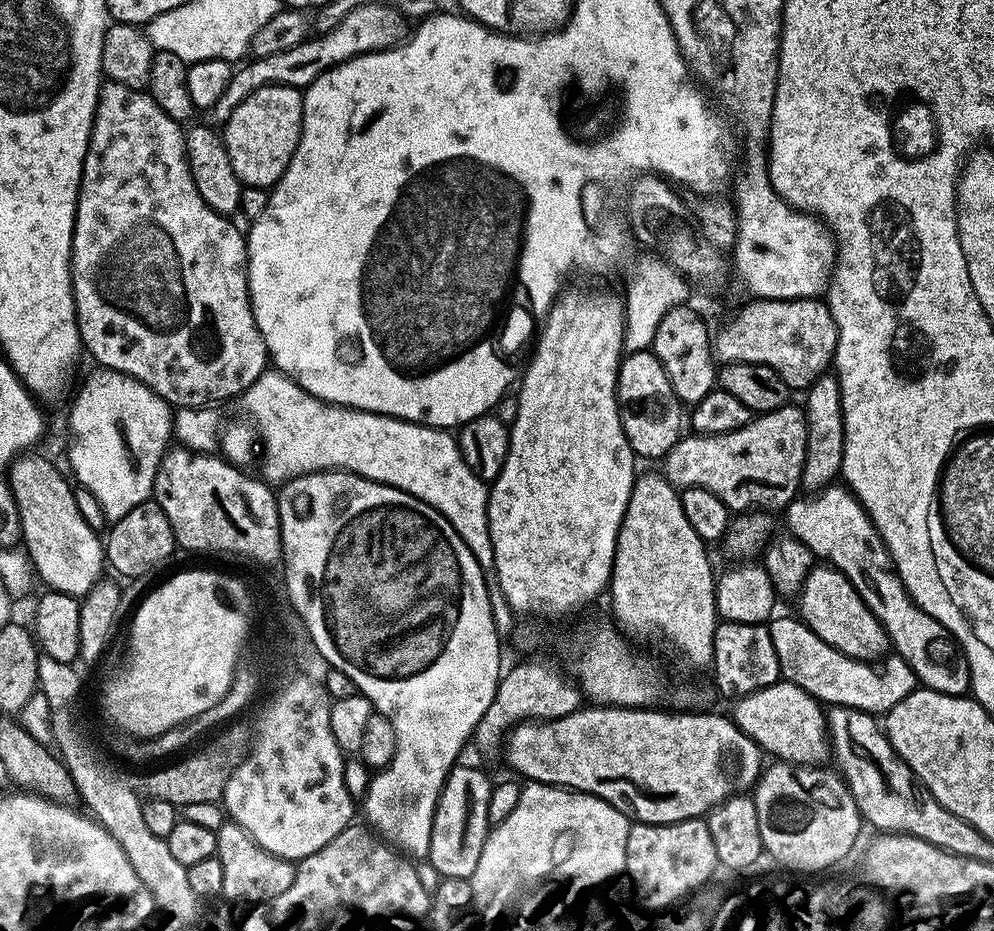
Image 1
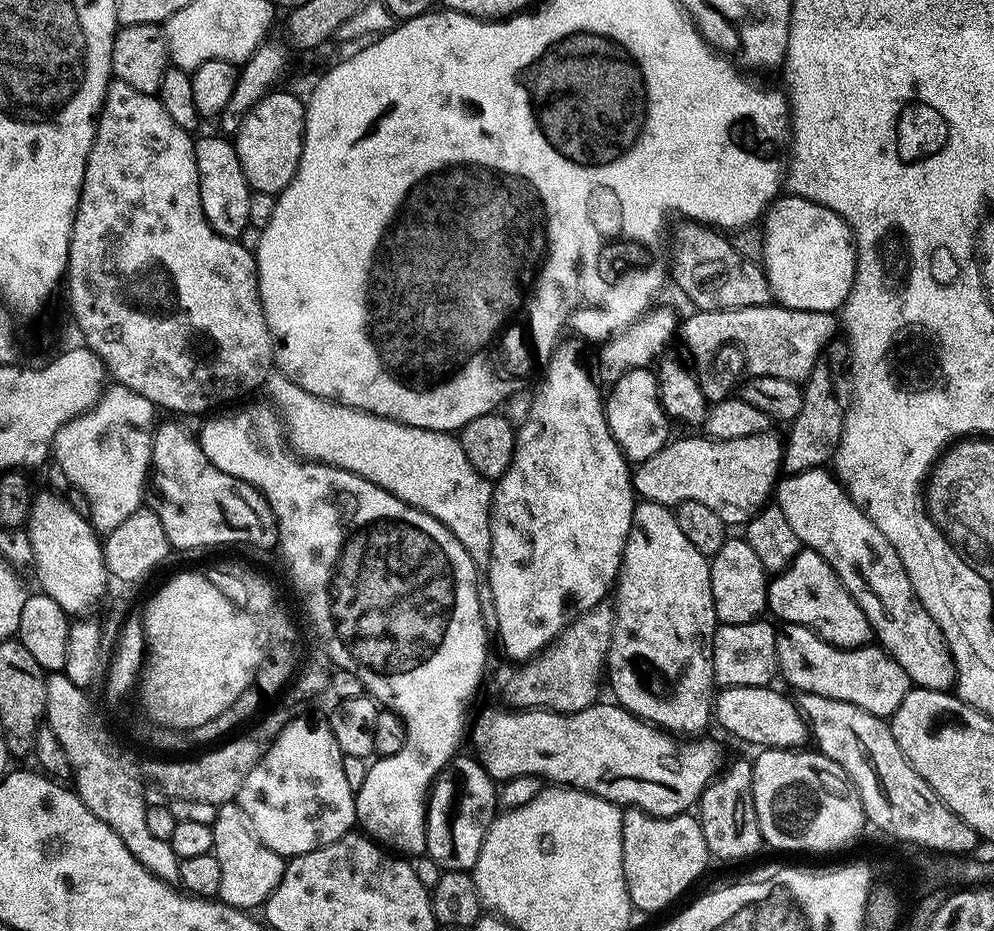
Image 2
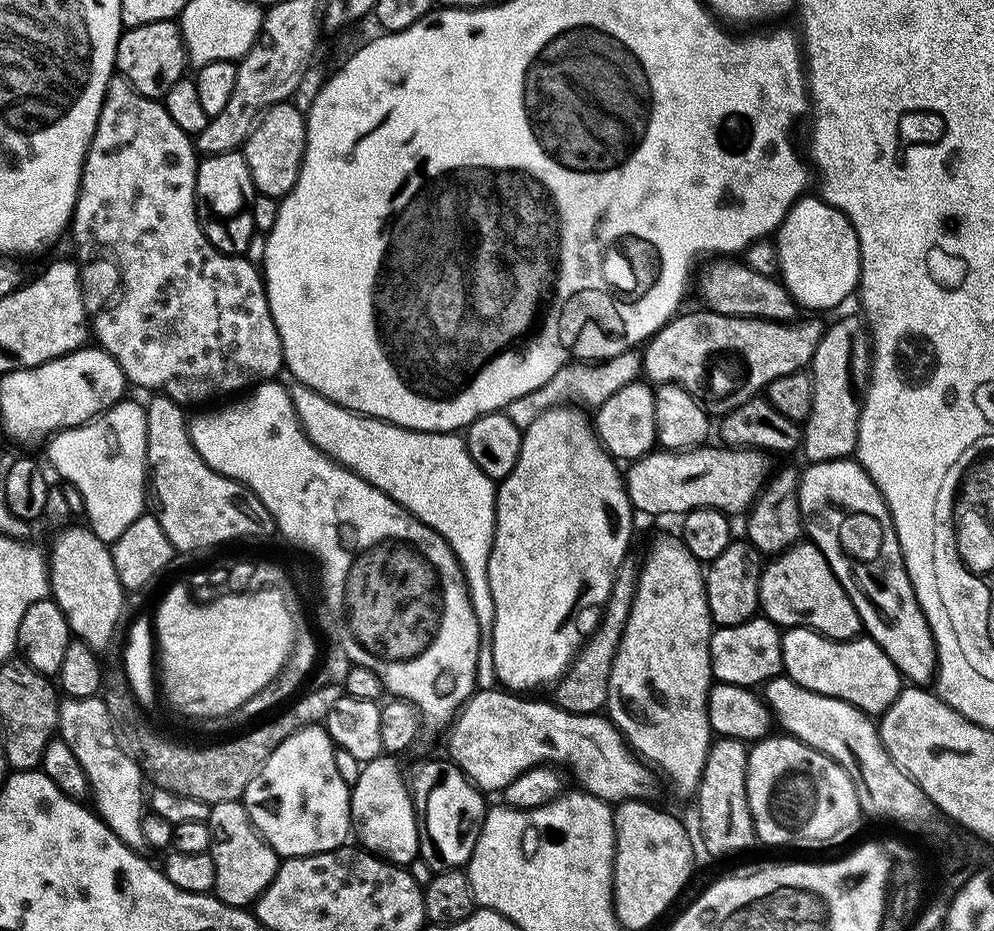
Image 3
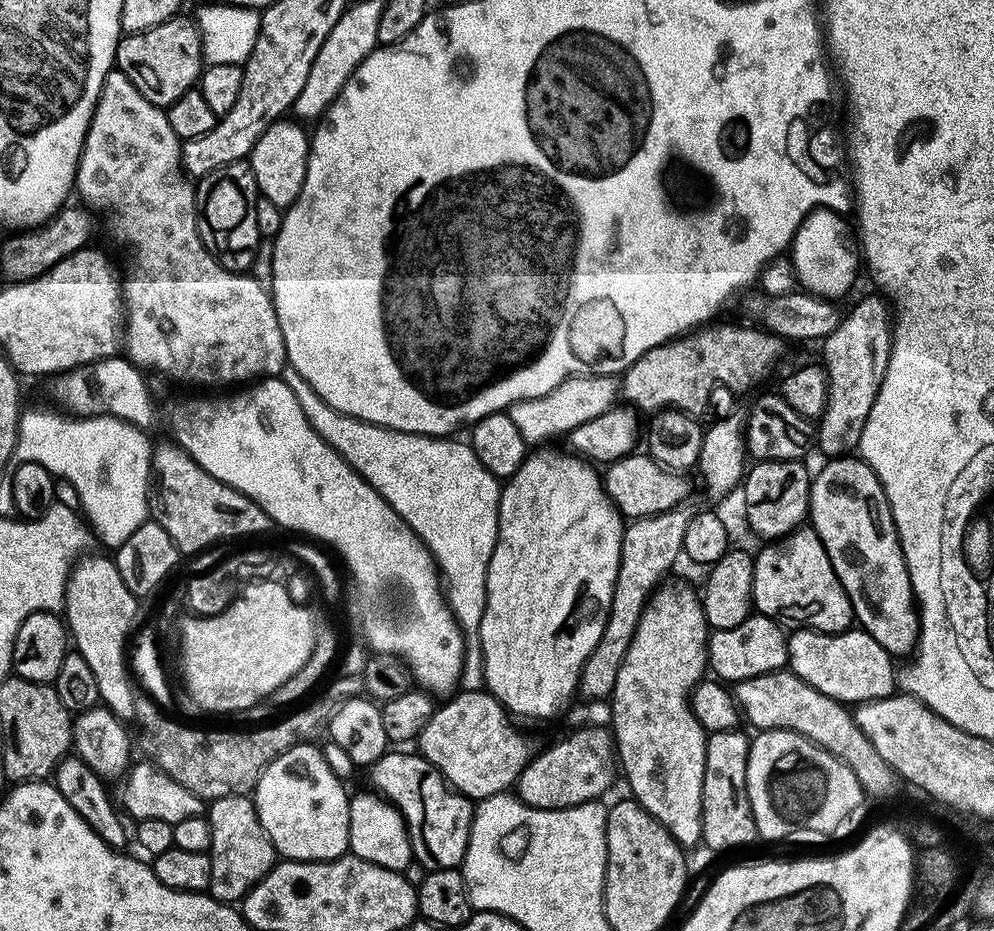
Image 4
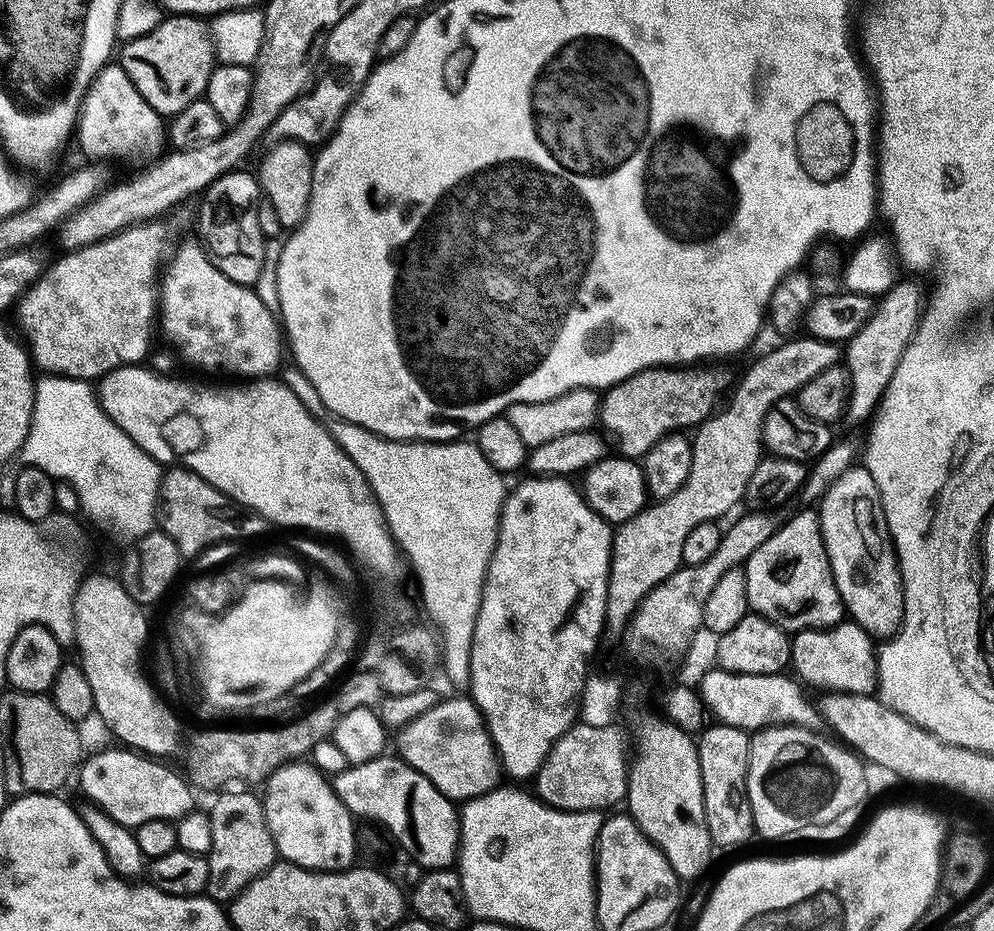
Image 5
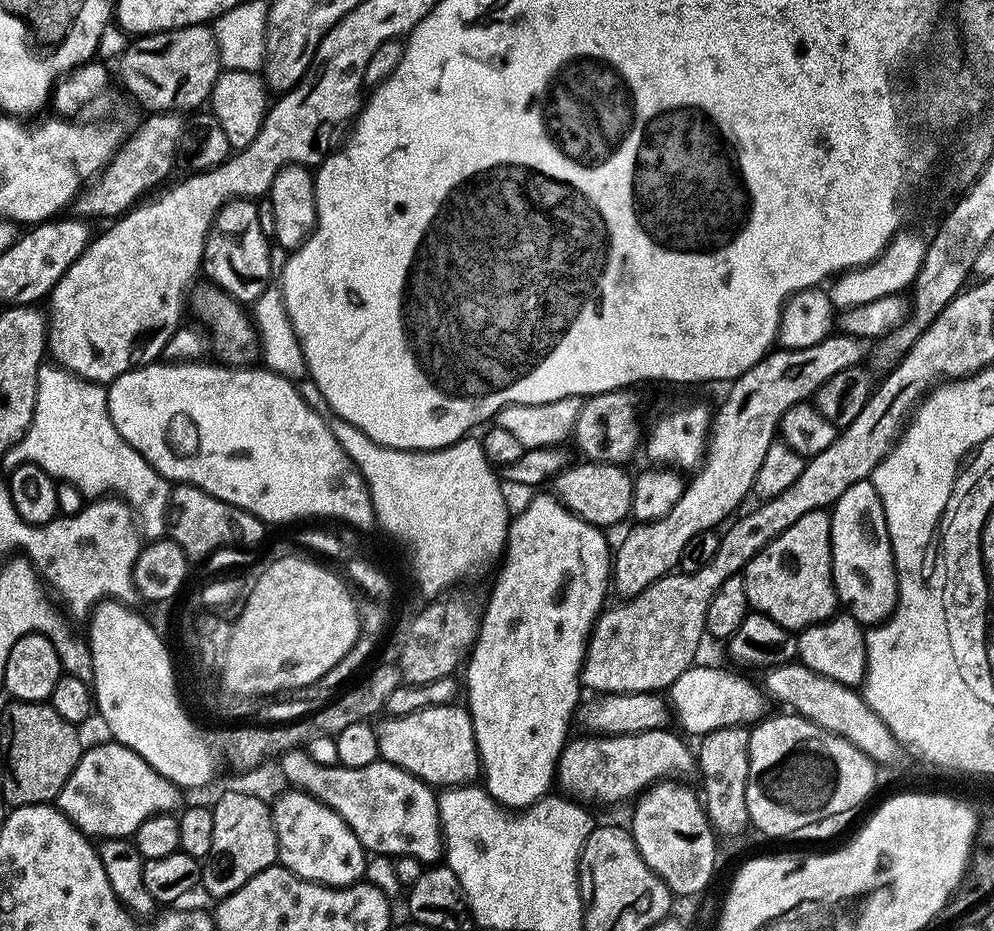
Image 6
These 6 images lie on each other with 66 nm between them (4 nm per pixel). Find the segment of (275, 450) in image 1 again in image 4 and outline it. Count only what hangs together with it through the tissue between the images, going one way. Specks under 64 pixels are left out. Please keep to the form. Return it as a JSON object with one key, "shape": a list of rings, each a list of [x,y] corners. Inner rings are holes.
{"shape":[[[288,370],[282,379],[286,386],[290,386],[290,390],[294,390],[294,398],[298,398],[316,433],[402,517],[406,526],[410,526],[410,530],[414,530],[414,534],[418,534],[418,538],[422,538],[424,545],[432,552],[436,567],[440,569],[448,605],[452,607],[452,613],[456,615],[460,629],[464,632],[464,677],[460,680],[460,688],[466,692],[485,691],[486,658],[482,650],[480,631],[488,605],[490,562],[494,558],[500,533],[501,481],[492,476],[490,470],[476,457],[475,450],[467,443],[455,444],[455,439],[452,438],[395,432],[377,424],[355,420],[322,402],[314,386],[310,386],[310,382],[302,378],[302,374]]]}

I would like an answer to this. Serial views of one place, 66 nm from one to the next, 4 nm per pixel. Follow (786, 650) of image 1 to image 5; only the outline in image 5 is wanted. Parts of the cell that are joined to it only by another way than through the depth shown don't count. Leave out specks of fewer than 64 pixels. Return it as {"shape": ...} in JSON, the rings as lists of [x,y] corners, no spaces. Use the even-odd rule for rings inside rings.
{"shape":[[[845,622],[831,630],[799,632],[793,637],[793,669],[797,677],[826,692],[873,695],[879,687],[879,655],[868,632],[851,622]]]}

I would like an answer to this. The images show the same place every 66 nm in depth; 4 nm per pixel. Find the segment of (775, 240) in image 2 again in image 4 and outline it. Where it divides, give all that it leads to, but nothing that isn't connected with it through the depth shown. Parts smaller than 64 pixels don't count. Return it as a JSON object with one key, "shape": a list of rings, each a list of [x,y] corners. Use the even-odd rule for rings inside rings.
{"shape":[[[820,209],[804,220],[803,226],[796,235],[795,242],[790,249],[790,259],[796,271],[797,283],[813,296],[820,296],[831,301],[840,300],[854,286],[858,272],[862,270],[862,250],[855,231],[850,230],[847,220],[841,213],[828,209]]]}

